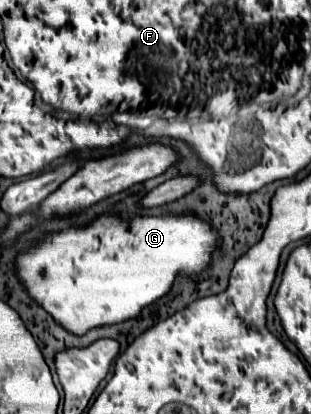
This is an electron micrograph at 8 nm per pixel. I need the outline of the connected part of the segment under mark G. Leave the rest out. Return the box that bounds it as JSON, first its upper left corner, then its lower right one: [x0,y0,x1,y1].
[16,214,218,336]

